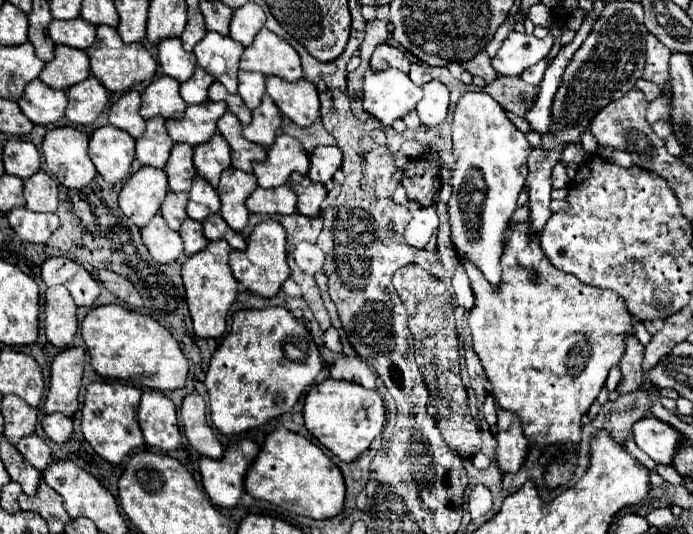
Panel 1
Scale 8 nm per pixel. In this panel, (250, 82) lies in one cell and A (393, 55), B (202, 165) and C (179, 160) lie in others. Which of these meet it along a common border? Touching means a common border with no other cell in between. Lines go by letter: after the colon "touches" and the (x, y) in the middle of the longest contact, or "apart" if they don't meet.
A: apart
B: apart
C: apart

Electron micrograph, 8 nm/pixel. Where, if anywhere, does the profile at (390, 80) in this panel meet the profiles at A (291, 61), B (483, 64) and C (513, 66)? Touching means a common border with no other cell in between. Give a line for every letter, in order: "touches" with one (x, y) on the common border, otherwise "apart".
A: apart
B: apart
C: apart

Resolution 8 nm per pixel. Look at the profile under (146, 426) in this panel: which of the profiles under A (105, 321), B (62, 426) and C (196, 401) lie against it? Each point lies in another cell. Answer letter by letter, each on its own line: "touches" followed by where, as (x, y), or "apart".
A: touches (154, 390)
B: apart
C: touches (179, 423)

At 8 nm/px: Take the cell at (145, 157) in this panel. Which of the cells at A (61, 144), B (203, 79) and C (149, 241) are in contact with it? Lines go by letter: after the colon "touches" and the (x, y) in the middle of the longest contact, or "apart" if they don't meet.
A: apart
B: apart
C: apart

